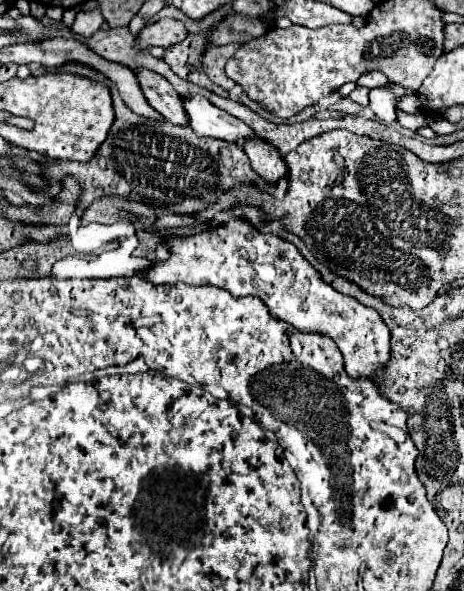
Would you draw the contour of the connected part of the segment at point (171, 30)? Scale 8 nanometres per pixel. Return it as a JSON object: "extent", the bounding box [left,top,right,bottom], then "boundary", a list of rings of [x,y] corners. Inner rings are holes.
{"extent":[138,18,188,48],"boundary":[[[164,18],[164,20],[158,20],[144,28],[138,36],[138,44],[140,44],[140,48],[148,48],[148,46],[166,48],[166,46],[182,42],[186,36],[188,36],[188,30],[180,20]]]}

